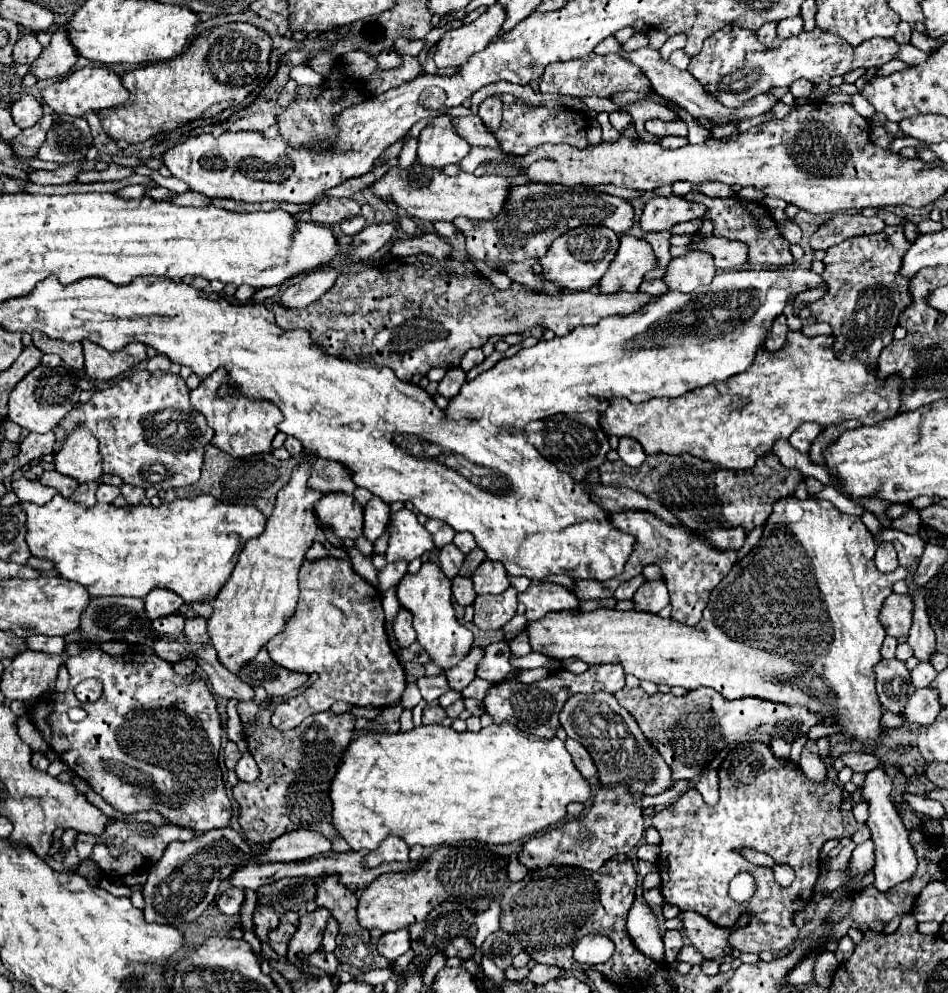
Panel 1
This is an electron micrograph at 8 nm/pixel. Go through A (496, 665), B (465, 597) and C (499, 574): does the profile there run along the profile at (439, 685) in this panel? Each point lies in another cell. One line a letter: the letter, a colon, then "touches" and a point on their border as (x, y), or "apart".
A: apart
B: apart
C: apart

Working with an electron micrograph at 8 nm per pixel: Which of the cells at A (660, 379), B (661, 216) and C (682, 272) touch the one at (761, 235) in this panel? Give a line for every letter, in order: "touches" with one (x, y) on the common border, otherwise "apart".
A: touches (783, 267)
B: touches (698, 203)
C: apart

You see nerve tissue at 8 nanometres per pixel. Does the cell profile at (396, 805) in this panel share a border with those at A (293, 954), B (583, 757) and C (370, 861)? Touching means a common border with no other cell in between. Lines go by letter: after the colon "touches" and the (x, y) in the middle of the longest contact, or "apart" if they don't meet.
A: apart
B: touches (573, 761)
C: touches (392, 835)

